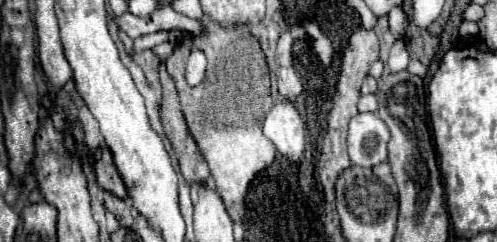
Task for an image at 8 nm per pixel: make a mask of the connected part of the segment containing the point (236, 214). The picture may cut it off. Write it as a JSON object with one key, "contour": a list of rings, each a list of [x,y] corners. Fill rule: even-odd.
{"contour":[[[202,16],[202,22],[204,34],[192,36],[192,42],[180,42],[174,54],[166,60],[166,68],[170,78],[176,82],[188,132],[210,168],[216,192],[222,196],[230,218],[236,224],[246,224],[248,188],[252,180],[276,158],[276,148],[262,134],[264,114],[272,106],[268,64],[260,44],[252,38],[246,26],[220,28],[206,16]],[[192,48],[200,48],[208,58],[206,80],[196,88],[188,86],[184,78],[186,58]]]}

